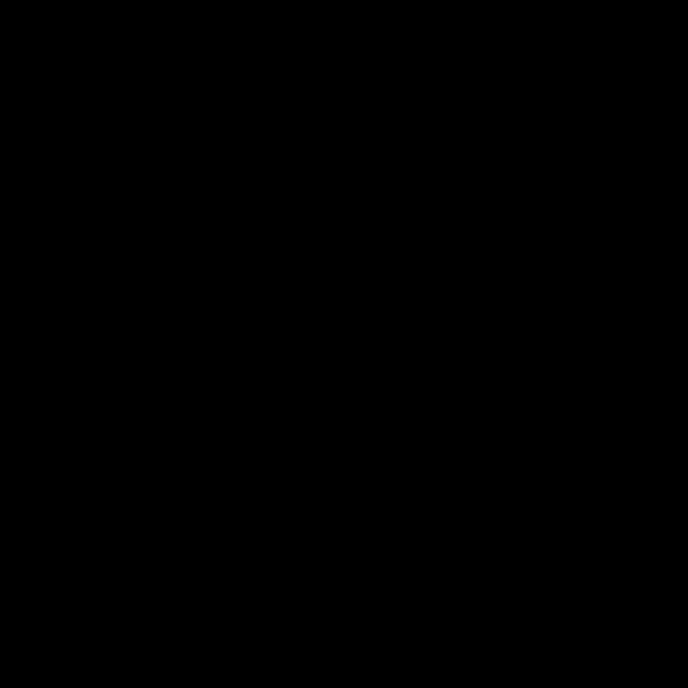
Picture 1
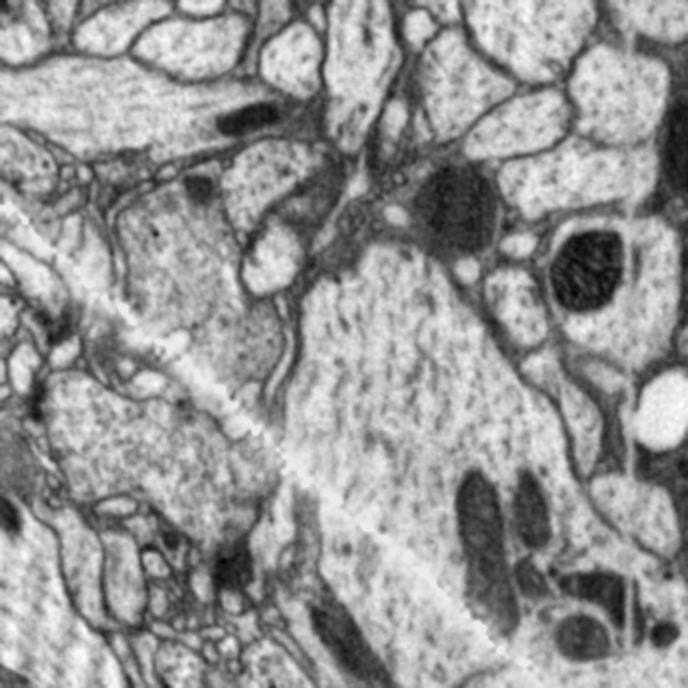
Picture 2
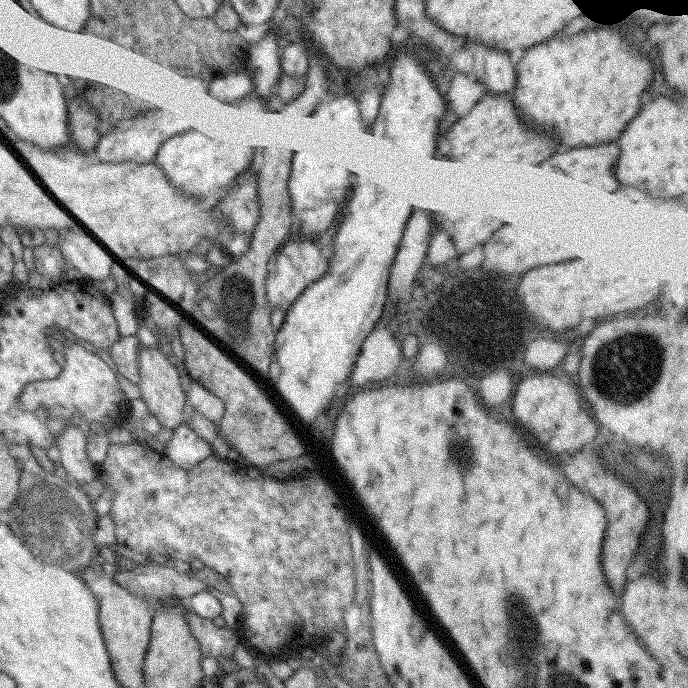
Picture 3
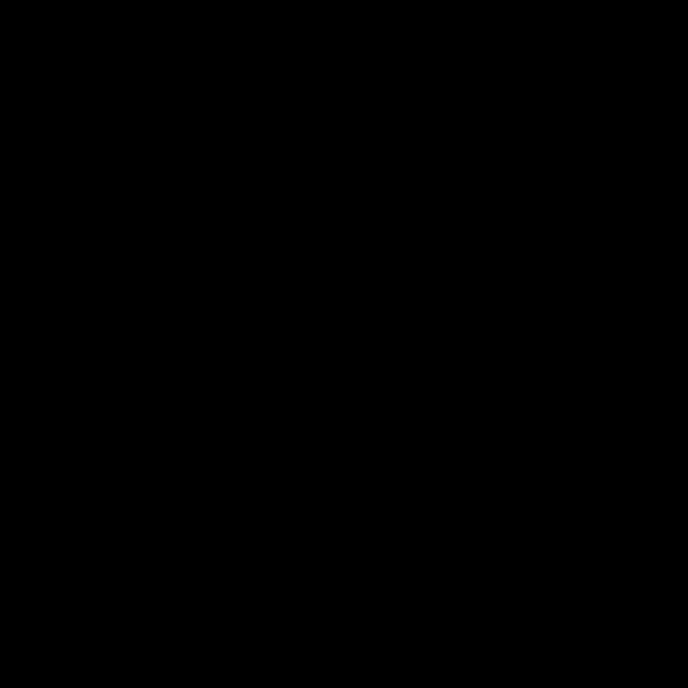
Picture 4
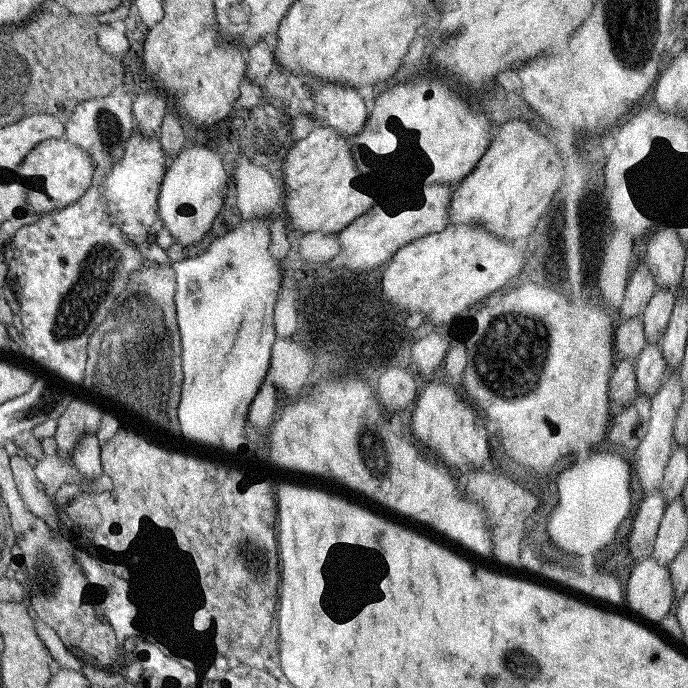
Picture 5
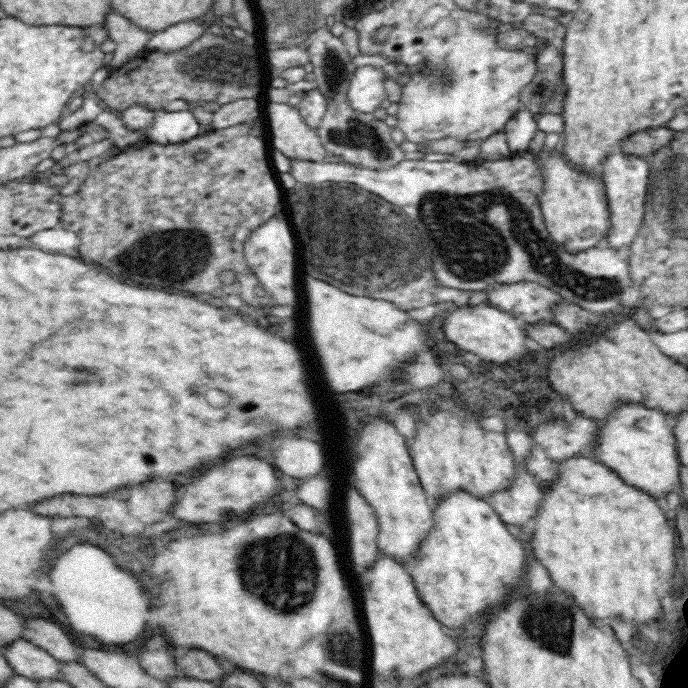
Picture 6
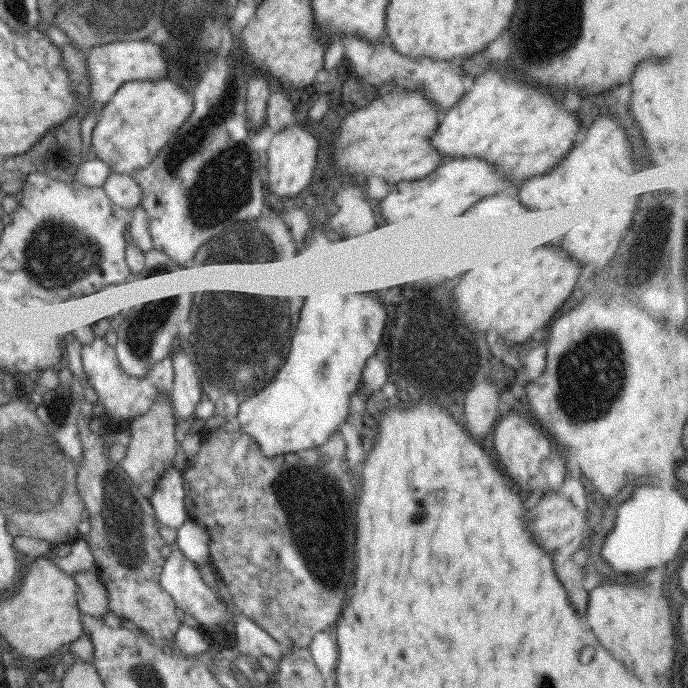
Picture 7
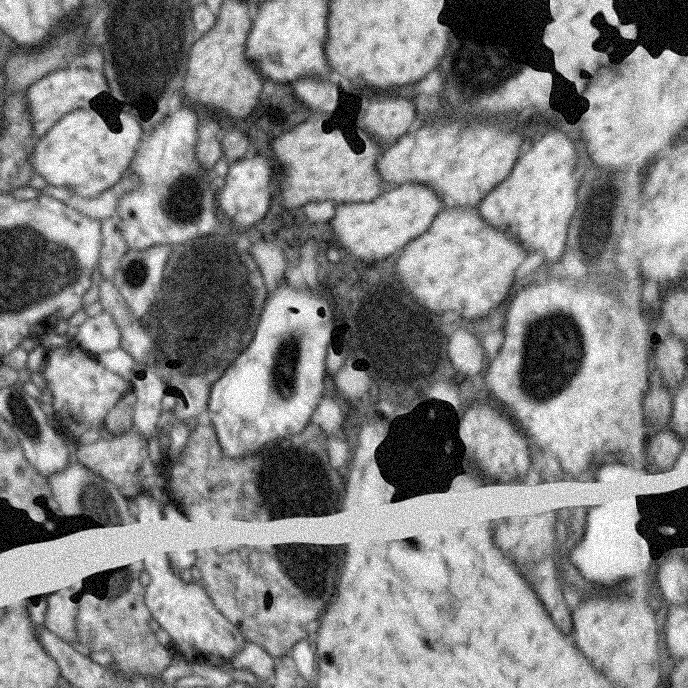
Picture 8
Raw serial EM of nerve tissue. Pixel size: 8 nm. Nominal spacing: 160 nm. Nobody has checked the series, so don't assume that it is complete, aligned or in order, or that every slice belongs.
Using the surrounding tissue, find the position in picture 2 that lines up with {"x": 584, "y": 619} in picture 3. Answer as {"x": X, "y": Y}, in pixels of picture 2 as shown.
{"x": 544, "y": 522}

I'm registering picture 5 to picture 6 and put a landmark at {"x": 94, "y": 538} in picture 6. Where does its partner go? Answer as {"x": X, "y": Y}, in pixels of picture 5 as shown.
{"x": 527, "y": 550}

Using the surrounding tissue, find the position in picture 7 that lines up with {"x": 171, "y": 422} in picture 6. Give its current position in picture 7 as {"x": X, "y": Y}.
{"x": 475, "y": 493}

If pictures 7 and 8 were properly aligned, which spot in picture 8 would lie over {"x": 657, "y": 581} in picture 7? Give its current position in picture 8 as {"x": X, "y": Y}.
{"x": 639, "y": 572}

